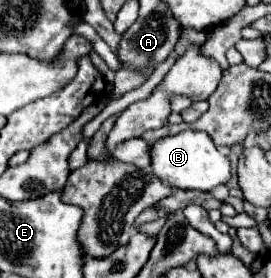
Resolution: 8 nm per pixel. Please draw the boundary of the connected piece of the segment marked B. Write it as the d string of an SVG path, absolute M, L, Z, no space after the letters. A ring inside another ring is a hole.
M182 131L164 137L152 145L150 157L154 175L178 189L212 191L216 185L224 185L230 179L230 159L216 149L214 141L204 131Z

